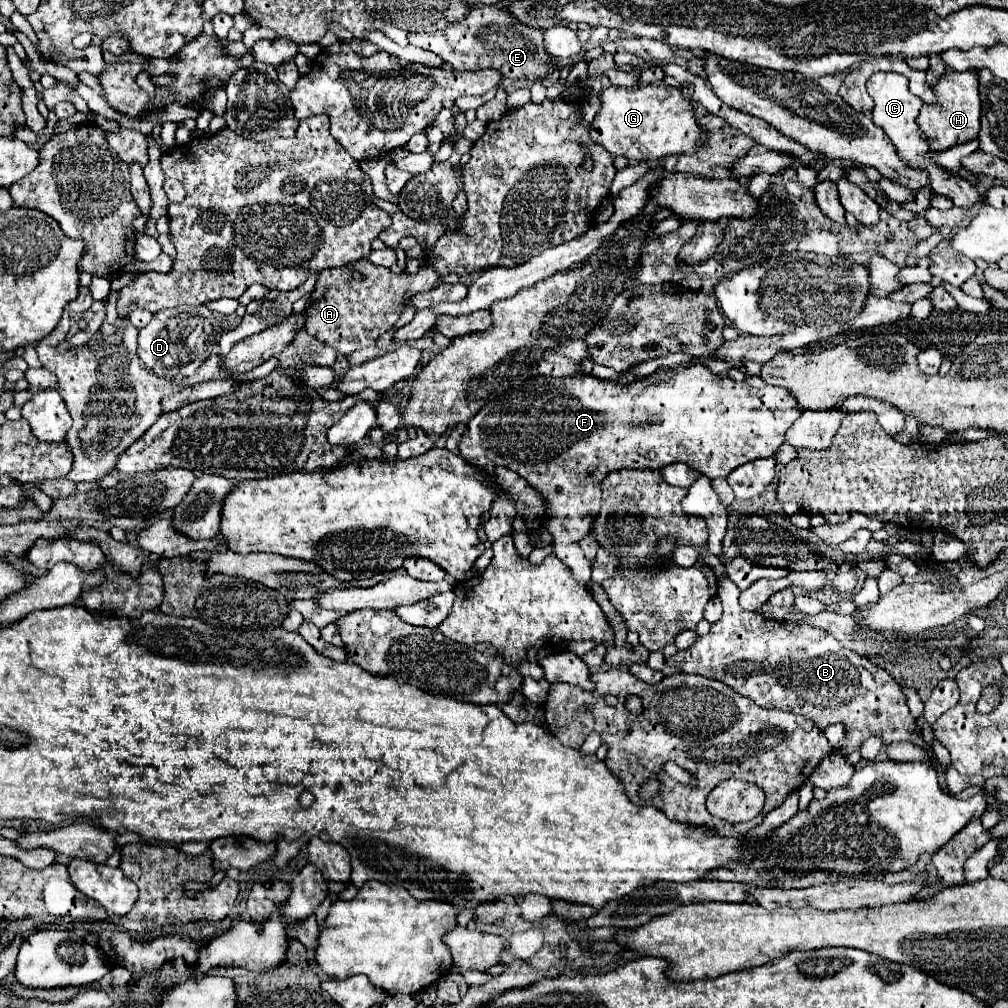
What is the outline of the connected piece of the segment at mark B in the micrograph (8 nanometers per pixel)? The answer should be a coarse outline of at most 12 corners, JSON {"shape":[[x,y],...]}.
{"shape":[[742,610],[666,662],[758,706],[910,742],[898,682],[822,628]]}

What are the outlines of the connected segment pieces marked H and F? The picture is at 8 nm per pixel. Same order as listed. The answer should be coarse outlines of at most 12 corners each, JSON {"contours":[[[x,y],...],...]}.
{"contours":[[[978,74],[934,82],[918,124],[932,150],[980,132]],[[704,366],[626,386],[546,376],[488,402],[460,456],[548,502],[554,554],[600,484],[684,462],[726,478],[800,416]]]}

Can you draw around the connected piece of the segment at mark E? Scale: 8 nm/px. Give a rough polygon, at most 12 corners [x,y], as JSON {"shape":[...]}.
{"shape":[[504,4],[472,6],[446,30],[410,44],[452,68],[496,68],[506,80],[542,80],[542,30]]}

